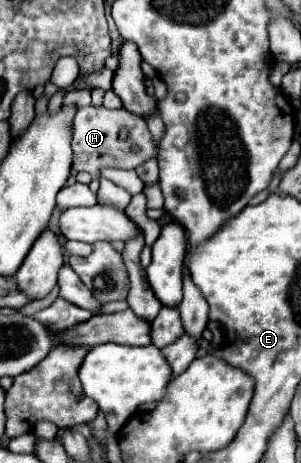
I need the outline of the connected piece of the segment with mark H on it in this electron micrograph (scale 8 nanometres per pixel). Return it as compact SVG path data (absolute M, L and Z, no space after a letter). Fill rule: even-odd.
M88 105L78 109L74 117L74 131L72 131L72 167L76 171L88 171L92 175L98 175L104 167L120 167L120 169L136 169L148 159L156 157L156 145L152 141L152 135L148 131L146 121L140 115L128 113L124 107L120 109L104 109ZM120 131L126 133L124 139L120 139Z

